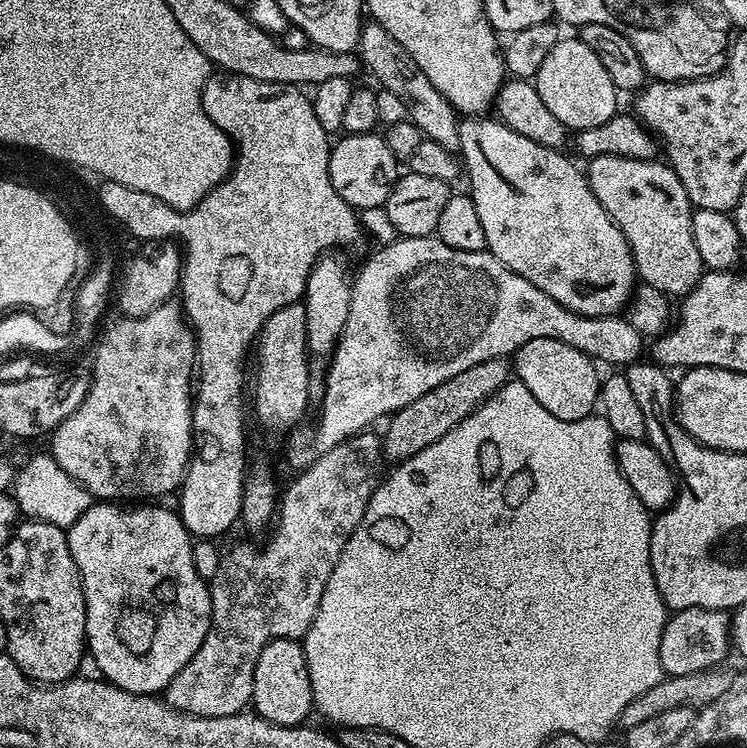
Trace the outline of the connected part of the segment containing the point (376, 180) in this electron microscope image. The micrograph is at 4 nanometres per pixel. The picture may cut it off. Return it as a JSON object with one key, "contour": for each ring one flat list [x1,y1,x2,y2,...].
{"contour":[[379,131,350,132,341,135,340,141,331,145,328,154,328,169,330,182,334,190,344,199,351,208,383,209,384,203,390,198,392,187,398,179,398,161,396,155,386,146,383,135]]}

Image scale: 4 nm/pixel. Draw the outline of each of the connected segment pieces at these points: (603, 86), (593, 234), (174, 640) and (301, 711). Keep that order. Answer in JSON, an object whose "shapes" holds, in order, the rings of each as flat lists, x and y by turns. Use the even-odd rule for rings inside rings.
{"shapes":[[[562,38,556,43,543,60,534,83,538,94,542,94,542,102,546,102,546,110,569,130,602,126,602,122,617,115,618,93,614,82,610,82,610,74,606,74,606,66,602,66,602,58,578,38]],[[472,114,461,119,458,152,462,157,462,168,466,173,466,180,468,176,468,184,472,187,470,195,474,206,478,209,478,219,482,221,482,230,486,233,487,251,492,252,494,258,498,258,498,262,502,262,510,270,514,270,514,274,526,278,526,282,534,282,534,286,538,286,538,290,546,290,546,294,550,294,550,298,554,298,554,302,583,316,614,316,627,305,628,301,632,299,632,290,638,283,632,247,626,242,622,230,610,218,610,214,604,209,602,202,598,202,594,190,588,184,587,175,581,169,580,172,576,169,576,164,570,157,564,156,568,154,555,148,547,148,526,138,526,134,515,132,510,126,506,126,501,120,488,114]],[[94,502,85,510,82,518,78,518,78,522,74,522,66,529,70,554,74,554,74,562,80,571,80,584,84,588,84,605,88,619,86,622,86,648,90,653,90,660,96,663,96,668,100,671,97,673,109,684,118,686,127,692,133,692,135,696,163,693,178,674,178,670,182,670,182,666,186,666,186,662,190,662,190,658,194,658,194,654,198,654,212,621,212,593,209,585,198,574,198,570,194,570,194,554,192,553,194,537,173,509,171,512,170,509,159,508,156,504,159,503,144,502,139,506,125,506,120,502]],[[287,636,275,637,264,647,262,654,258,654,258,666,254,666,254,690,252,691,251,707,257,716,266,718,278,726,290,726,295,728,303,725,308,715,313,715,312,683,308,673,308,663,304,646,300,640,290,640]]]}

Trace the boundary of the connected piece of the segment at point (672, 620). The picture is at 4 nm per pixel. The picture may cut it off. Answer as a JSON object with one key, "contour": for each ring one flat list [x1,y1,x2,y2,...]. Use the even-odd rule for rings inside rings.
{"contour":[[681,608,673,611,664,623,662,642,658,646,660,670,664,676,681,676,704,672,723,665,730,653,730,616,713,608]]}

